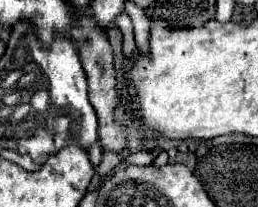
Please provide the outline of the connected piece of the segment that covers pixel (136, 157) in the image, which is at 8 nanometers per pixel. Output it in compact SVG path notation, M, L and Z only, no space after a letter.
M140 150L140 152L136 152L136 154L132 154L132 156L128 156L124 162L120 162L118 164L118 168L124 168L126 164L138 164L138 166L142 166L142 164L152 164L154 162L154 154L152 152L146 152L146 150Z

